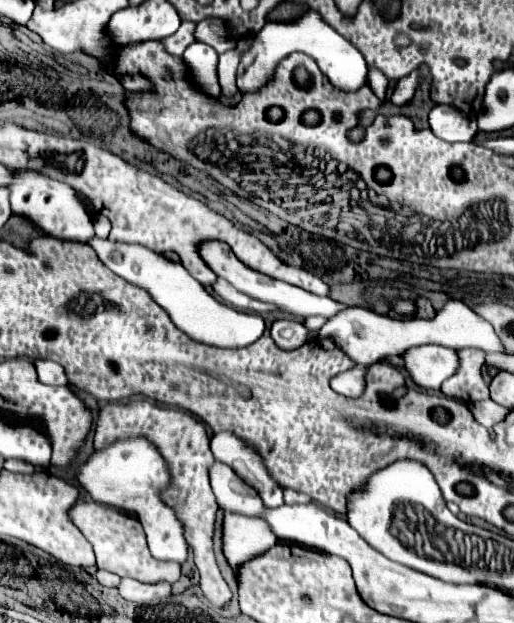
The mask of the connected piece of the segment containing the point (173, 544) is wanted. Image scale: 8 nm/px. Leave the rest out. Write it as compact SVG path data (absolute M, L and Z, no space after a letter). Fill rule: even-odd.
M145 437L121 439L103 451L95 451L89 461L79 467L77 479L89 491L93 501L123 509L141 521L149 551L155 559L177 563L185 561L189 547L183 537L183 527L173 509L159 499L159 491L169 483L167 465L159 451Z

